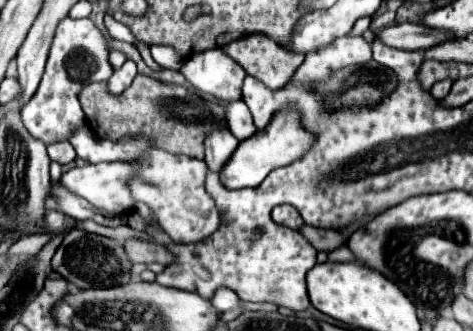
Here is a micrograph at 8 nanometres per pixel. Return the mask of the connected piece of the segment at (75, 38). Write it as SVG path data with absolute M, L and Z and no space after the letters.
M65 18L57 26L43 80L33 94L33 100L29 100L29 104L25 104L25 108L21 110L21 120L25 128L31 132L31 136L39 138L45 144L67 140L77 128L85 124L85 114L79 106L77 94L87 84L109 80L111 74L113 66L109 64L109 44L101 30L91 20L73 22L71 18Z

